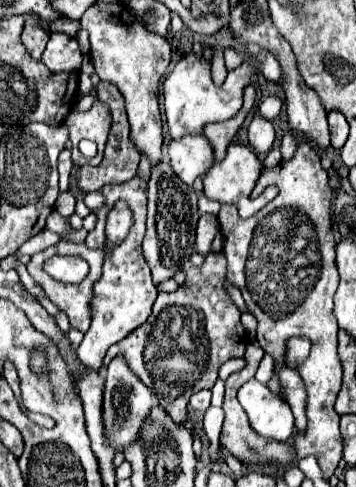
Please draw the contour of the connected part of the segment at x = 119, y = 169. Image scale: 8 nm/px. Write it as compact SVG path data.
M100 82L98 84L98 98L104 100L108 106L110 106L110 112L112 112L112 130L110 130L110 136L108 136L108 144L106 144L106 154L104 154L104 160L100 166L82 166L78 170L78 186L80 190L86 190L86 192L92 192L92 190L100 190L102 186L106 184L124 184L128 180L132 180L136 176L136 170L138 170L138 162L140 162L140 154L138 150L134 148L134 144L130 142L130 126L128 126L128 118L126 118L126 108L124 108L124 96L120 94L120 90L112 84L112 82Z

